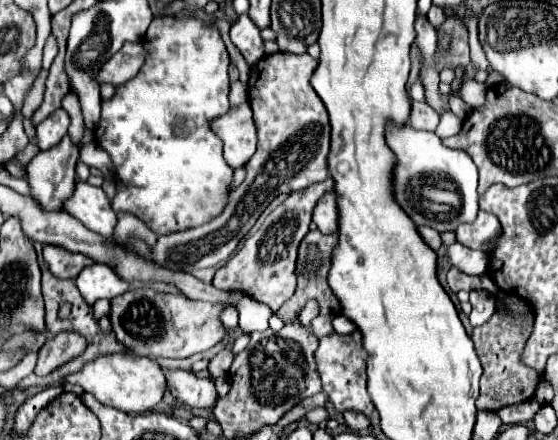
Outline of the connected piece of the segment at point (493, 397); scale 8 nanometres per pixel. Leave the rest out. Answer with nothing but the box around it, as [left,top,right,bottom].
[473,309,539,411]

